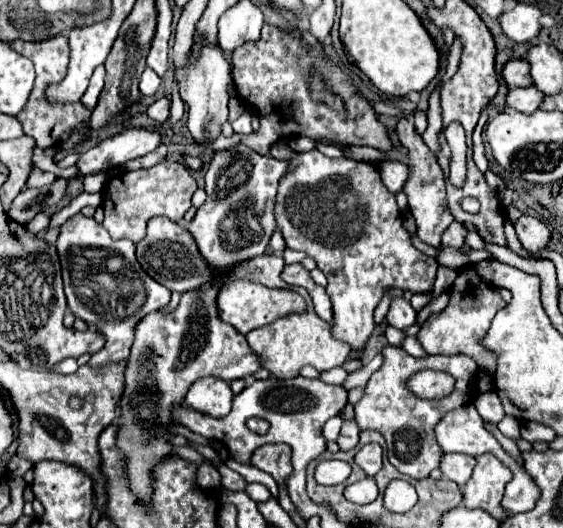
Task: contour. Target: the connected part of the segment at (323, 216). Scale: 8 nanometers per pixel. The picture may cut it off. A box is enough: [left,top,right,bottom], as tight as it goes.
[276,151,438,351]

